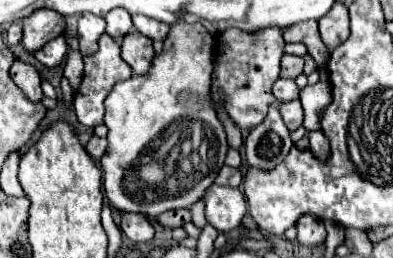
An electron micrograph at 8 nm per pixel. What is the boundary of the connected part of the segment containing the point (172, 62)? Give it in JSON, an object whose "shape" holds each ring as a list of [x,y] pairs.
{"shape":[[[179,22],[179,26],[171,26],[169,36],[163,44],[163,52],[153,58],[153,68],[143,76],[131,76],[129,80],[117,82],[111,94],[105,100],[105,124],[109,128],[107,140],[107,152],[101,158],[101,170],[103,170],[103,186],[105,194],[111,202],[111,206],[123,210],[123,212],[141,212],[149,216],[157,216],[171,208],[191,208],[195,202],[137,202],[137,196],[123,192],[123,172],[135,162],[143,148],[155,140],[171,122],[179,118],[189,120],[203,120],[209,124],[215,132],[215,138],[221,142],[221,158],[219,166],[223,166],[225,154],[227,154],[227,138],[225,130],[211,108],[211,72],[213,72],[213,36],[203,30],[199,24],[185,24]]]}

